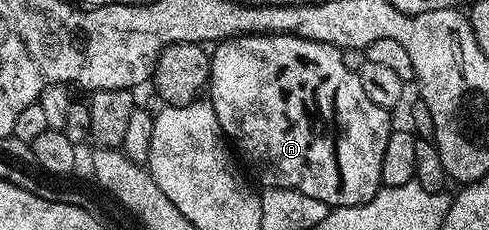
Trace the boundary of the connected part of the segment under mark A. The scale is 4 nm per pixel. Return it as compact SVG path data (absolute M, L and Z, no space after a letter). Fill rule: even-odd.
M241 34L239 38L229 38L217 45L215 49L211 51L210 54L210 90L212 86L212 95L210 95L210 101L214 112L218 116L218 124L220 125L221 131L229 143L234 147L236 145L235 153L245 158L246 161L252 165L252 170L261 178L265 183L265 187L271 188L277 186L278 188L290 188L291 190L297 190L298 192L306 192L306 196L314 196L314 200L322 200L322 204L326 204L329 208L339 208L342 206L361 206L366 204L370 199L372 199L377 192L382 189L382 183L380 177L382 176L382 152L386 152L386 140L391 136L394 123L391 122L389 111L384 110L378 104L374 104L374 100L370 100L370 96L366 96L366 92L362 92L362 84L358 77L357 71L352 70L350 67L344 63L345 55L342 53L340 47L331 46L325 42L315 42L314 40L306 40L305 38L300 38L296 34Z

